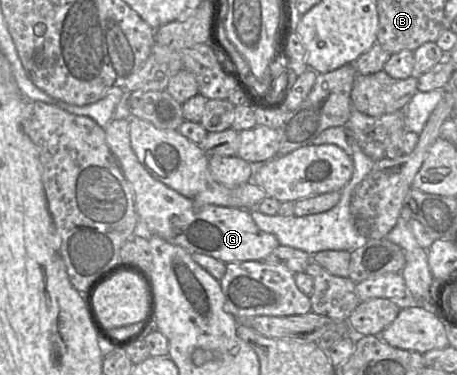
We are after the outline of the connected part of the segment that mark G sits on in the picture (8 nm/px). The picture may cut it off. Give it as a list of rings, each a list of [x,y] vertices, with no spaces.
[[[112,119],[104,128],[104,131],[107,145],[117,159],[125,178],[132,185],[135,193],[135,211],[137,214],[135,235],[146,239],[157,236],[171,244],[182,247],[189,253],[204,254],[224,263],[262,261],[279,246],[275,235],[262,231],[256,225],[250,214],[251,209],[197,204],[154,179],[140,164],[131,148],[128,119]]]

